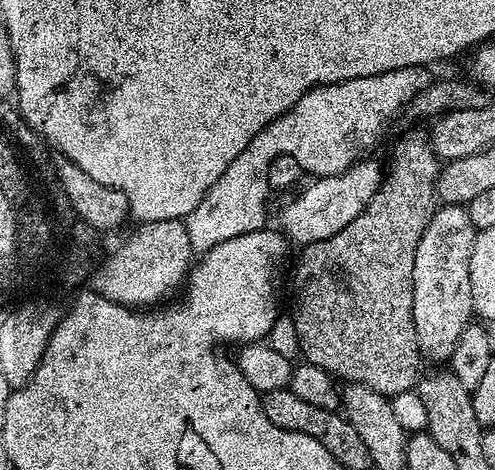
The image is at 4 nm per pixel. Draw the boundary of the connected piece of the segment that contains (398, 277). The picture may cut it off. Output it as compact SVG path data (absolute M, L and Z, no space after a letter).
M424 133L422 134L405 134L397 142L397 147L393 150L393 167L388 167L387 173L382 177L381 189L335 236L327 240L319 240L315 244L304 247L300 251L301 259L297 262L297 271L293 274L293 330L297 333L297 342L301 345L301 358L310 362L313 366L323 368L328 374L336 376L338 379L346 378L346 383L352 384L358 382L375 392L386 396L394 396L399 393L407 393L416 387L419 381L419 375L422 373L423 355L421 349L417 347L417 337L415 336L415 320L413 319L413 269L415 268L415 248L419 248L419 240L431 220L434 210L438 209L439 202L437 199L437 175L441 172L442 163L437 157L437 152L433 148L433 143L429 141Z

